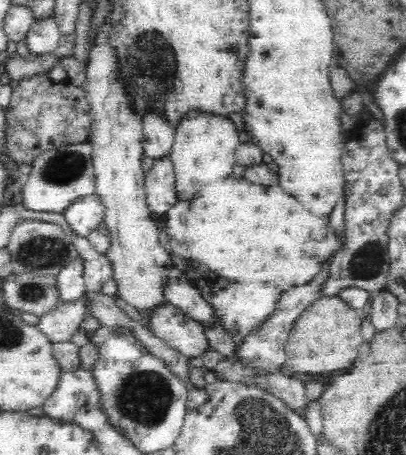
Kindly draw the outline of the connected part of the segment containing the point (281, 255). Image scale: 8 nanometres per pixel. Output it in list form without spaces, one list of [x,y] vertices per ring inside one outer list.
[[[227,176],[203,186],[190,203],[185,241],[195,261],[206,271],[230,282],[263,281],[283,292],[306,286],[323,273],[324,267],[339,249],[339,240],[333,227],[329,225],[329,219],[311,213],[310,208],[305,209],[303,205],[279,183],[261,187],[249,185],[244,177],[233,179]]]

